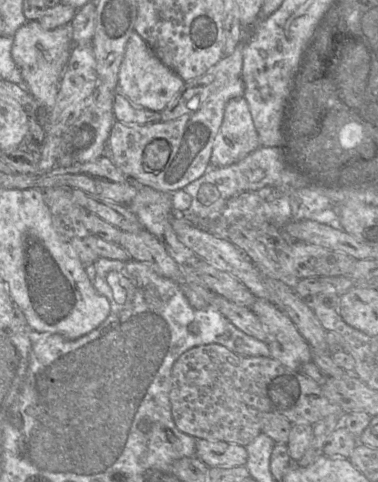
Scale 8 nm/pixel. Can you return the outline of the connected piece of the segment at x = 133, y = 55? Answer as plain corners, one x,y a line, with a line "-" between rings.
138,33
131,35
119,69
117,93
124,95
133,104
161,112
172,102
184,84
185,81
162,63

